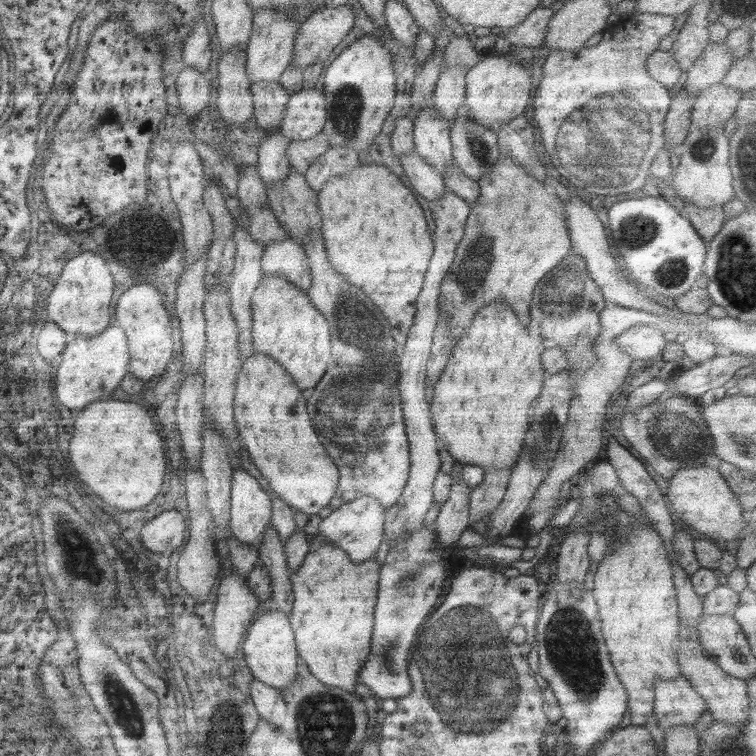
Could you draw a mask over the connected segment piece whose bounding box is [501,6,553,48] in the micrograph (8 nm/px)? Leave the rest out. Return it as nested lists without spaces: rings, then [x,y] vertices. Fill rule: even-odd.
[[[537,6],[525,16],[525,20],[521,24],[516,24],[501,34],[510,46],[525,48],[541,46],[543,36],[545,36],[545,28],[547,28],[547,22],[551,16],[553,16],[551,7]]]

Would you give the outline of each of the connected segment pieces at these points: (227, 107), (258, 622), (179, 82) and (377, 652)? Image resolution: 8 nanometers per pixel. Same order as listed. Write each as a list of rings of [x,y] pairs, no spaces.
[[[233,49],[218,59],[216,82],[216,113],[228,126],[242,126],[253,120],[249,79],[245,73],[244,49]]]
[[[272,608],[260,616],[255,616],[253,622],[247,627],[238,649],[241,650],[246,667],[253,679],[279,692],[289,687],[289,683],[297,675],[299,660],[294,648],[294,639],[285,614]]]
[[[184,65],[175,77],[175,88],[179,109],[191,123],[208,102],[211,91],[209,77],[193,67]]]
[[[422,525],[403,541],[395,541],[378,570],[377,602],[373,610],[370,650],[358,672],[358,680],[371,690],[376,700],[398,699],[411,691],[407,672],[409,648],[419,633],[425,616],[435,604],[445,579],[442,548],[435,541],[434,527]]]

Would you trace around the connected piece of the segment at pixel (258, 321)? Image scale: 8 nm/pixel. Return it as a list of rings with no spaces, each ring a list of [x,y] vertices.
[[[262,275],[250,300],[253,350],[275,360],[301,390],[313,388],[332,360],[329,323],[307,298],[305,292],[288,280],[277,275]]]

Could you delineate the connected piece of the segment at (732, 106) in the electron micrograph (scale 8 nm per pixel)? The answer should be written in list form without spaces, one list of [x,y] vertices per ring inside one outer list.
[[[721,82],[713,83],[695,96],[690,122],[698,128],[721,128],[734,114],[739,100],[740,91],[735,87],[727,87]]]

